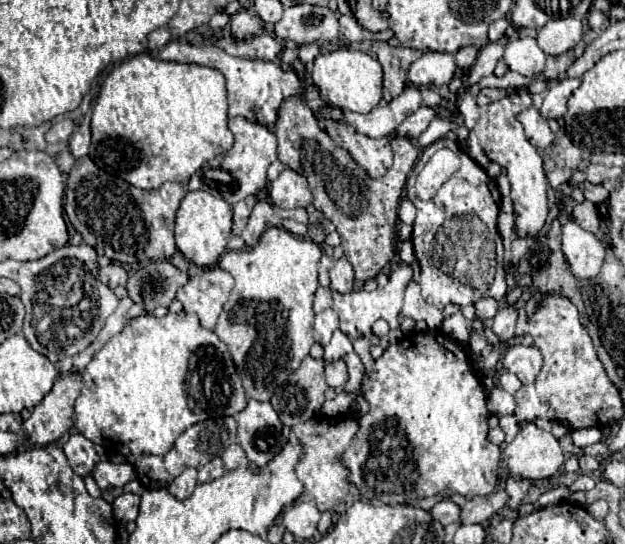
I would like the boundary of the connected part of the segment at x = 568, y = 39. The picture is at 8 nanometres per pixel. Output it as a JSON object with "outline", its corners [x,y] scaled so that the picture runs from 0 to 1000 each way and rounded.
{"outline":[[[906,31],[906,35],[886,35],[886,39],[877,39],[858,75],[861,75],[861,86],[874,97],[874,101],[899,101],[912,90],[918,90],[928,72],[934,64],[934,46],[928,35],[922,31]]]}

